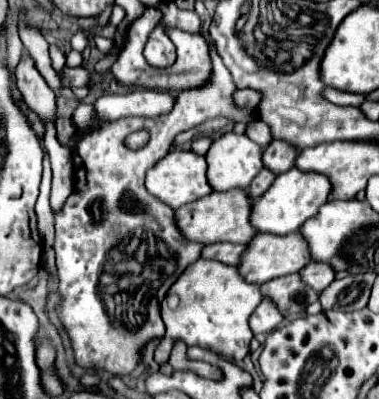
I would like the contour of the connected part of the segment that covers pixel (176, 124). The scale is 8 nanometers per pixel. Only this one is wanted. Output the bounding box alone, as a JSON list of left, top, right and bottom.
[55,44,255,374]

